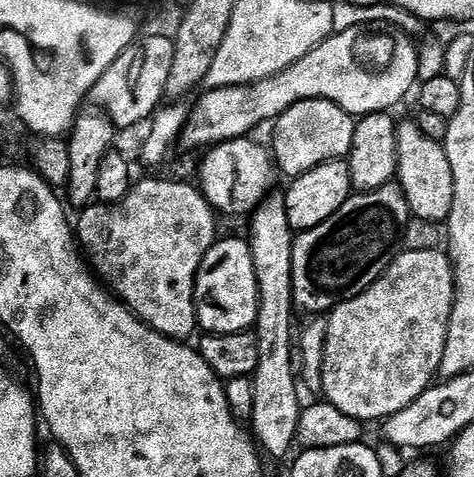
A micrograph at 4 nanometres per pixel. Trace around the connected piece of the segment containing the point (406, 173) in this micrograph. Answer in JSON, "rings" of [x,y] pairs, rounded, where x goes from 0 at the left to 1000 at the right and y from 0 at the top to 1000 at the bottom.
{"rings":[[[873,260],[838,262],[840,270],[840,358],[835,363],[838,384],[848,388],[848,403],[857,409],[857,421],[867,447],[890,461],[941,461],[951,459],[960,442],[958,426],[958,367],[954,348],[941,329],[941,312],[930,300],[924,302],[907,285],[897,285]]]}

